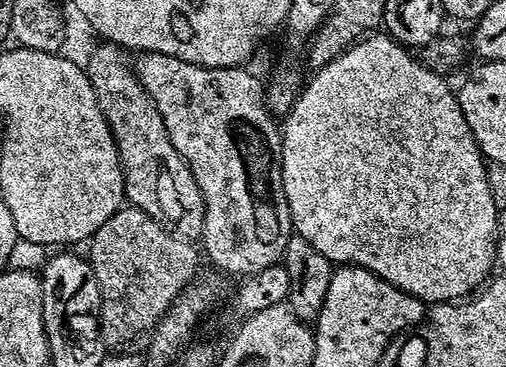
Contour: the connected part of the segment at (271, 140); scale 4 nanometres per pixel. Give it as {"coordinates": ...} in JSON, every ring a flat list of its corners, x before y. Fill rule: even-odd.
{"coordinates":[[144,50,136,53,134,57,136,58,135,62,133,58,133,69,136,76,141,80,145,92,149,92,153,104,157,104,157,112,161,112,161,120,165,120,165,132,169,132,169,140,173,140,173,148,177,148,180,156,187,161,187,166,197,180,197,188,203,197,203,211,205,212,201,246,203,242,204,247,202,246,202,249,205,254,205,249,207,249,212,264,216,266,212,267,224,275,241,274,240,276,248,276,276,265,284,257,286,244,293,235,293,227,289,204,285,200,285,188,283,187,283,135,276,115,272,114,271,109,267,106,264,83,262,81,259,83,258,76,250,74,247,68,243,66,198,66,197,64,183,62,177,56,165,56,156,50]]}

